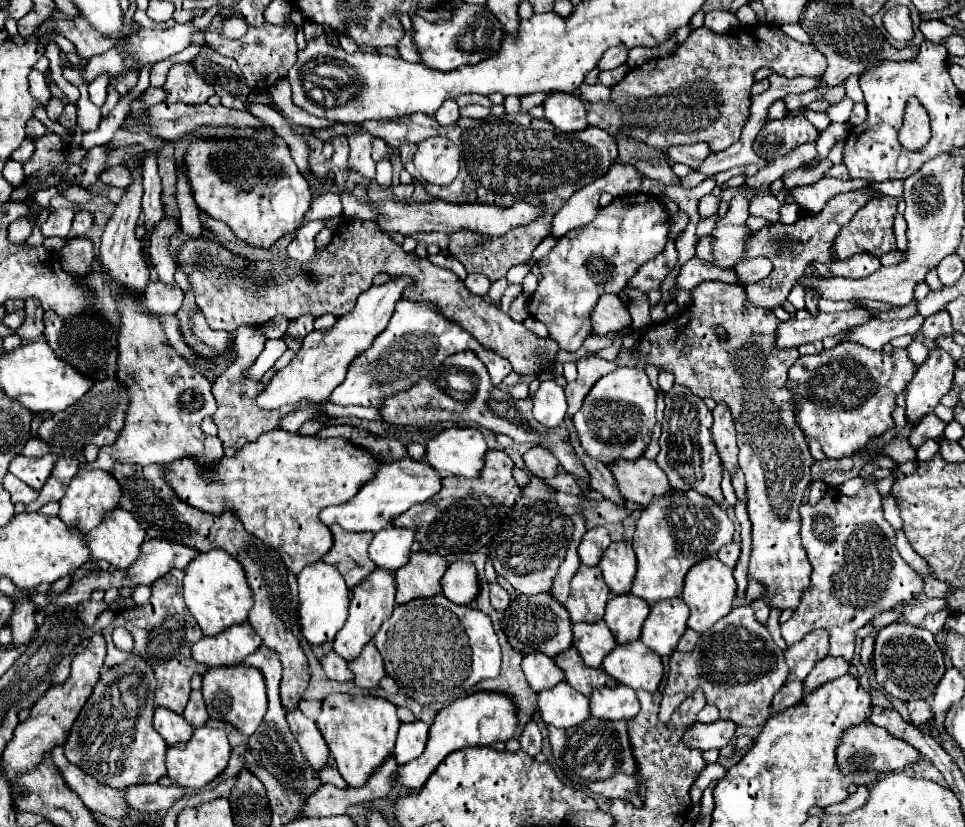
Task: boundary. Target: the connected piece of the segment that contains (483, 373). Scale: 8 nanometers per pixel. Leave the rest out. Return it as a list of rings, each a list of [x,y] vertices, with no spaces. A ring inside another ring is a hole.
[[[465,350],[465,352],[457,352],[457,354],[449,356],[437,370],[433,370],[431,376],[423,378],[411,390],[395,394],[391,398],[385,398],[383,408],[381,408],[381,416],[385,422],[403,424],[403,426],[405,424],[429,426],[429,424],[437,424],[437,422],[445,422],[445,420],[449,420],[449,422],[471,422],[471,424],[487,428],[495,434],[507,434],[515,442],[541,444],[543,448],[553,452],[553,456],[559,460],[561,468],[577,480],[577,484],[581,486],[583,492],[593,490],[591,488],[591,476],[589,476],[585,464],[573,452],[567,426],[563,424],[557,428],[543,428],[541,424],[537,424],[537,420],[533,420],[531,408],[533,408],[531,398],[513,400],[511,394],[493,386],[489,380],[485,364],[481,364],[481,360],[473,352]]]

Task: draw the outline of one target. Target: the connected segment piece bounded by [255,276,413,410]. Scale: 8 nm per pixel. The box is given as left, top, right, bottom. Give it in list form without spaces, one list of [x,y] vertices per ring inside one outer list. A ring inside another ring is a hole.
[[[391,276],[389,282],[381,286],[371,286],[367,292],[363,292],[355,304],[355,308],[341,316],[337,324],[329,330],[313,330],[303,338],[303,346],[299,354],[275,376],[267,382],[267,386],[257,394],[255,404],[263,410],[277,410],[281,406],[297,406],[303,400],[309,402],[325,402],[329,394],[345,380],[347,366],[351,360],[367,350],[373,342],[373,338],[389,324],[393,310],[399,300],[403,300],[403,292],[413,288],[411,276]]]

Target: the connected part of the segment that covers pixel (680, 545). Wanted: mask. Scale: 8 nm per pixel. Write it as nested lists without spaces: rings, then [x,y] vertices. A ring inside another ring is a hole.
[[[695,490],[677,492],[649,504],[637,520],[633,534],[633,550],[637,554],[637,574],[631,594],[643,598],[647,604],[679,598],[683,592],[683,578],[687,570],[707,556],[719,552],[719,548],[733,540],[733,522],[725,508],[717,506],[711,498],[697,494]]]

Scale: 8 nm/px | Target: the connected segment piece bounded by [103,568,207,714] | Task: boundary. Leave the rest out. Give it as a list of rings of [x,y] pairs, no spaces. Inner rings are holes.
[[[173,568],[173,572],[169,572],[169,576],[163,576],[159,580],[159,584],[155,582],[151,586],[153,594],[151,594],[151,600],[147,606],[143,608],[125,608],[121,612],[117,612],[113,624],[109,624],[105,630],[103,630],[103,638],[107,642],[107,668],[113,668],[125,660],[129,660],[129,654],[127,652],[121,652],[115,648],[113,640],[111,640],[111,634],[113,634],[113,628],[117,626],[123,626],[131,632],[133,640],[135,640],[135,648],[133,648],[133,654],[139,654],[143,656],[149,666],[153,668],[155,672],[155,678],[157,678],[157,688],[155,688],[155,706],[163,706],[163,708],[169,708],[177,714],[183,714],[185,710],[185,704],[189,700],[189,692],[191,692],[191,676],[193,674],[203,674],[207,670],[207,666],[203,664],[197,664],[191,656],[191,646],[203,638],[203,632],[201,628],[197,626],[197,622],[193,620],[189,608],[185,608],[185,602],[183,602],[183,570],[177,570]]]

